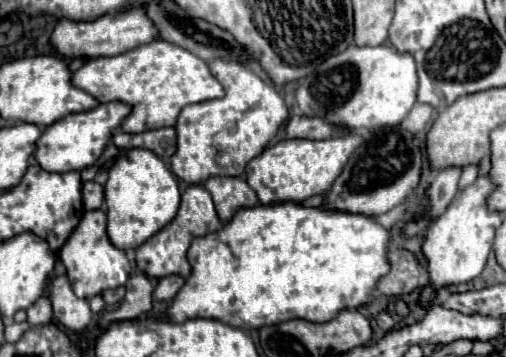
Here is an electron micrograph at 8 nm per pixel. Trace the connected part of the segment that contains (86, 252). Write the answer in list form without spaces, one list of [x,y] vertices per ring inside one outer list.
[[[89,210],[81,218],[79,226],[71,232],[69,240],[59,250],[59,260],[63,262],[67,276],[73,284],[77,296],[91,298],[103,290],[123,286],[129,278],[129,260],[123,250],[115,248],[107,236],[107,214],[103,210]]]

